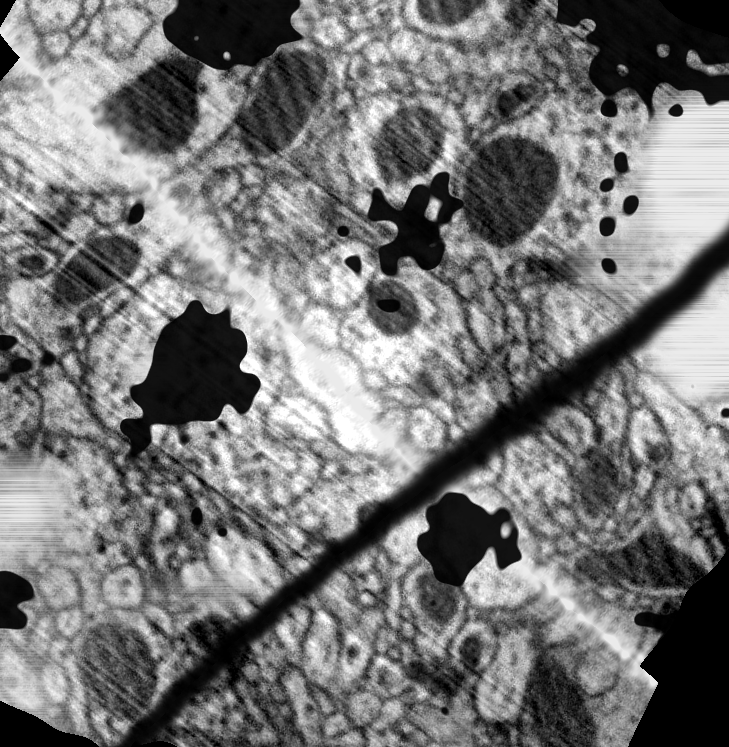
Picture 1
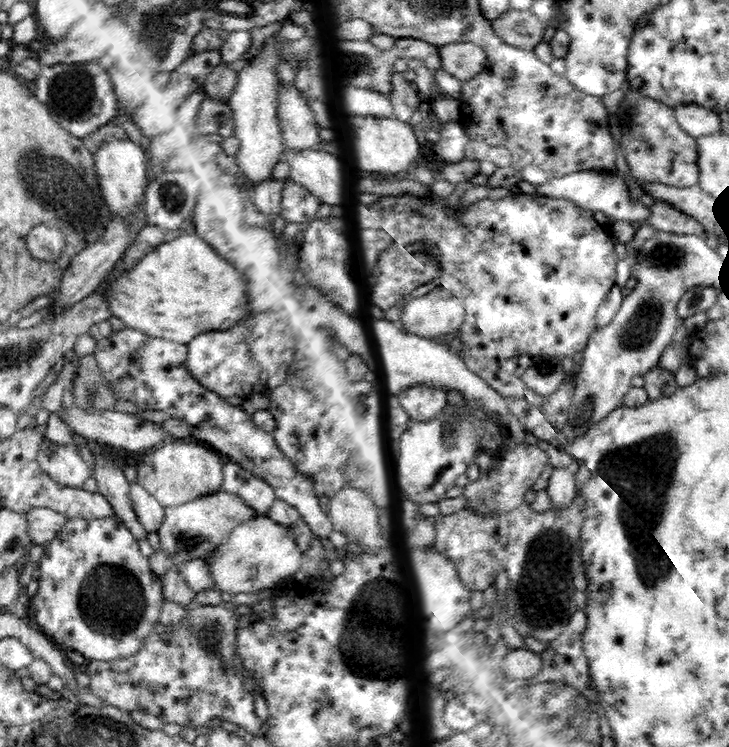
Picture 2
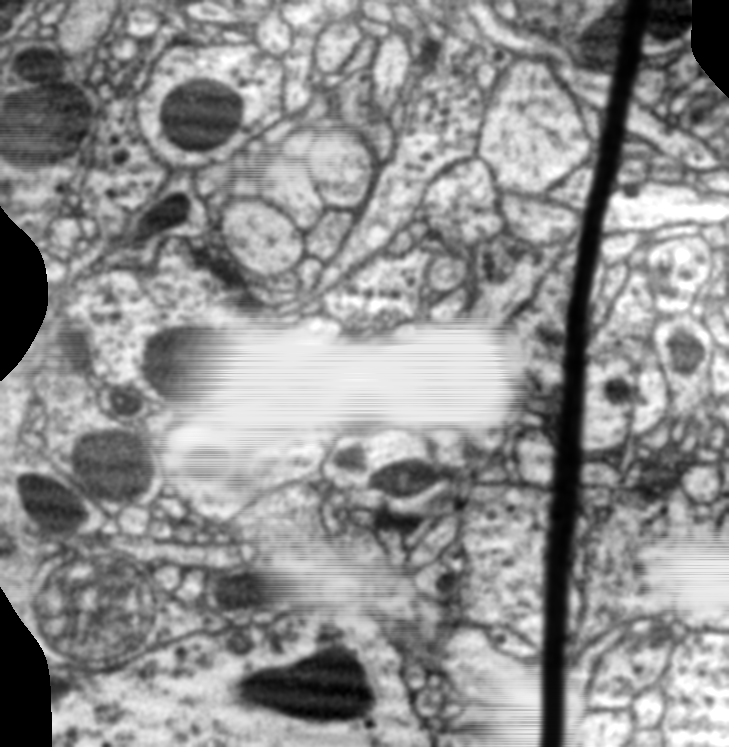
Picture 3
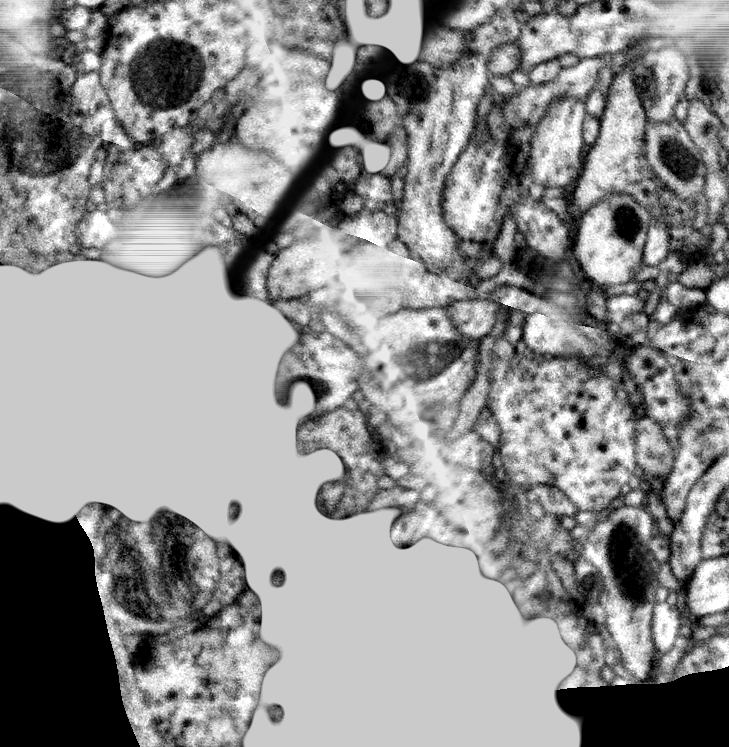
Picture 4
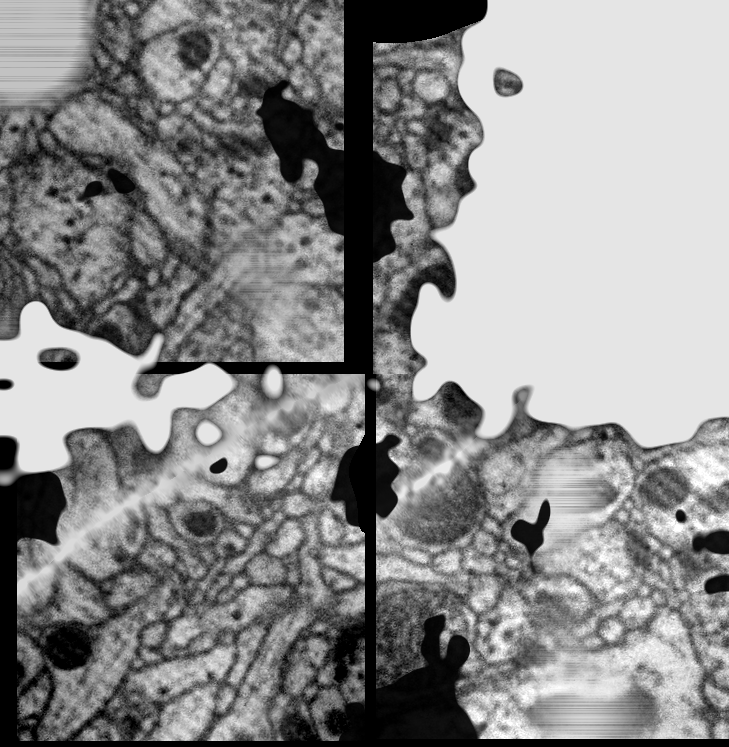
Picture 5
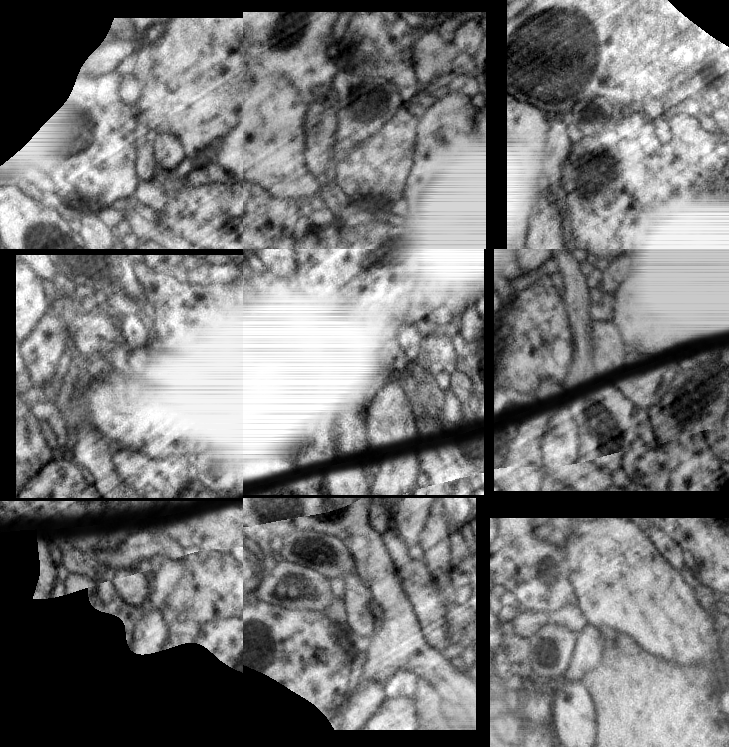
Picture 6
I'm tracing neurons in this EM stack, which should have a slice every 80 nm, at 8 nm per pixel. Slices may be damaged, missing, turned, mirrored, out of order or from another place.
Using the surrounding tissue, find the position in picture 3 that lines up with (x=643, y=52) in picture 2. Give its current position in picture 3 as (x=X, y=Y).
(x=723, y=644)

